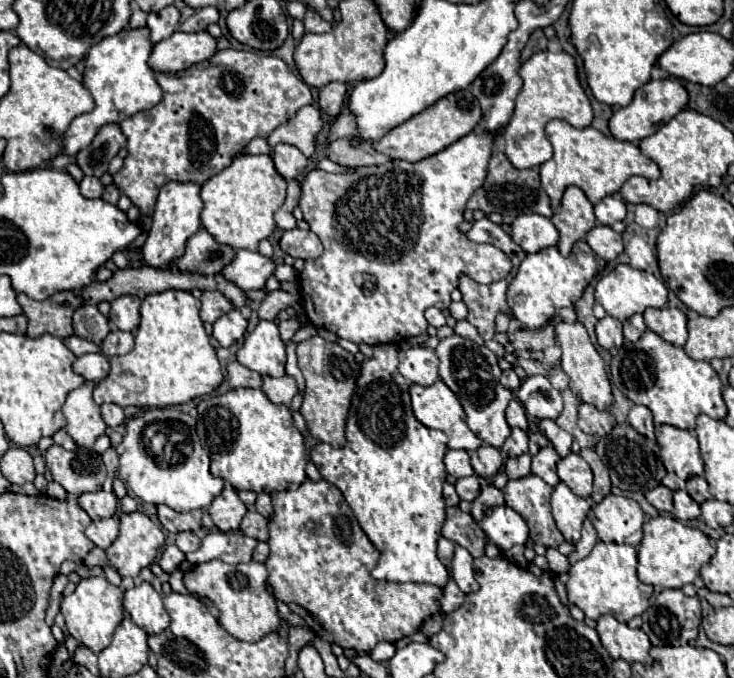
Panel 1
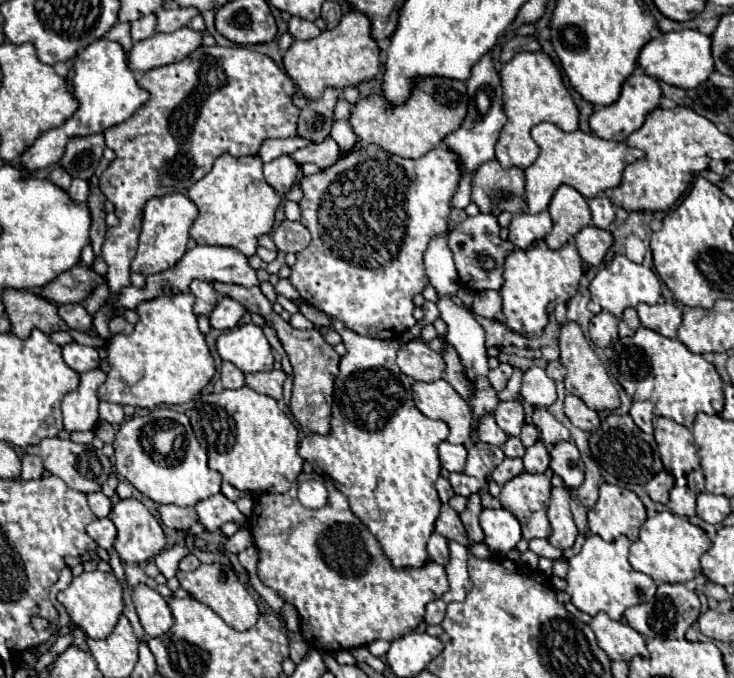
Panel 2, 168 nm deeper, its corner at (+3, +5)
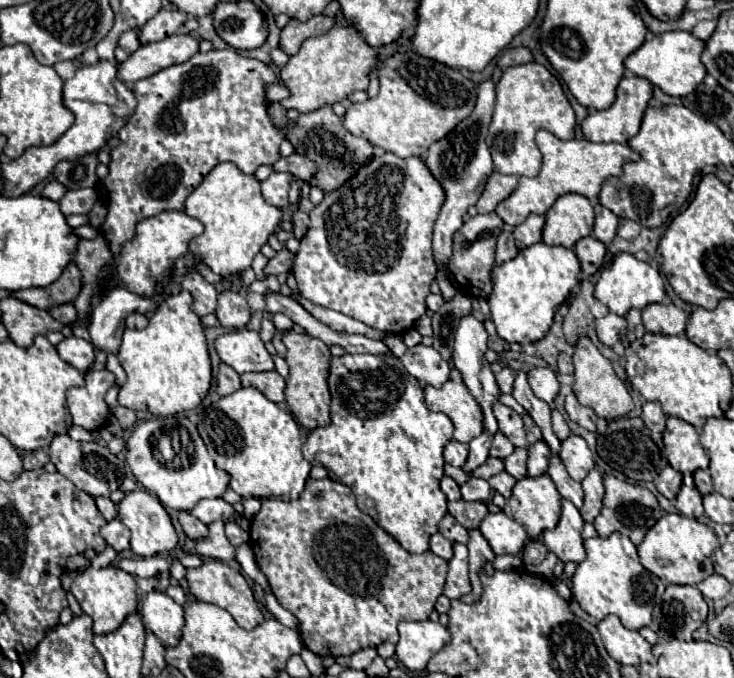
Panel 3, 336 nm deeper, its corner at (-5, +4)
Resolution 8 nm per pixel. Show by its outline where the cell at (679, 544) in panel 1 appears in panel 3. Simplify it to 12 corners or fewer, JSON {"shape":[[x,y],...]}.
{"shape":[[680,513],[658,519],[640,563],[666,585],[712,575],[718,537]]}

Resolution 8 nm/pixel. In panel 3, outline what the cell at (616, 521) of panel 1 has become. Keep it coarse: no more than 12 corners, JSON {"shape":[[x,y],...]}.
{"shape":[[604,475],[598,535],[638,545],[664,515],[646,487]]}

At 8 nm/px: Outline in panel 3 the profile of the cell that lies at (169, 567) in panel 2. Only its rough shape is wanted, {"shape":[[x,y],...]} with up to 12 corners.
{"shape":[[164,557],[120,559],[118,567],[136,577],[168,571]]}

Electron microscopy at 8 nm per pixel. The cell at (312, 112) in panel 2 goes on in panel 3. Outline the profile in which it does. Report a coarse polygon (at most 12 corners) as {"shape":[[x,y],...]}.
{"shape":[[272,103],[272,125],[316,163],[310,185],[342,187],[372,155],[332,107],[290,119]]}

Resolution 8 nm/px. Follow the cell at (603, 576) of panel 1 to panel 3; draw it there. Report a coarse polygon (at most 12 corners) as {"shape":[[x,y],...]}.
{"shape":[[612,533],[586,539],[574,600],[648,627],[666,585]]}

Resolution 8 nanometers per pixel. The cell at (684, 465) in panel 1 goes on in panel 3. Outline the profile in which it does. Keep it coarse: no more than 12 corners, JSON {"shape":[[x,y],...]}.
{"shape":[[668,417],[662,451],[684,479],[708,469],[690,423]]}

